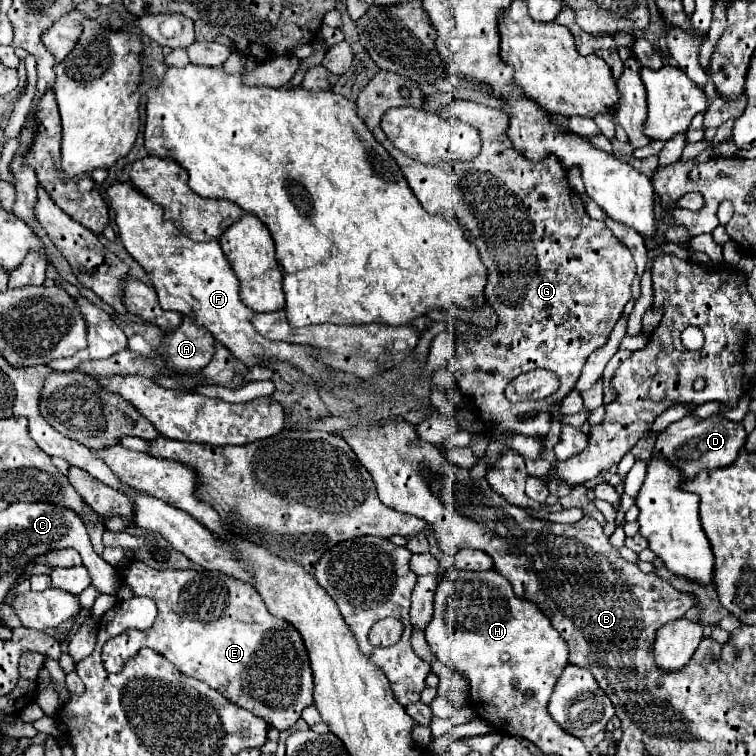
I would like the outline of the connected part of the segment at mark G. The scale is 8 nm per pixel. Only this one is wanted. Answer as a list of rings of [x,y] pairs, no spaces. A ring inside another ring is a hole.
[[[380,70],[380,72],[368,82],[368,86],[360,92],[356,104],[358,104],[358,114],[360,114],[360,116],[364,118],[364,122],[370,126],[370,130],[372,130],[374,136],[376,136],[376,140],[382,142],[382,144],[386,146],[388,154],[400,164],[400,168],[402,168],[402,172],[404,172],[404,176],[406,176],[406,180],[408,180],[408,184],[410,184],[414,196],[416,196],[416,198],[422,202],[422,206],[424,206],[428,212],[432,212],[432,214],[448,214],[448,212],[450,212],[450,214],[462,224],[468,242],[472,242],[474,246],[478,246],[480,260],[482,260],[482,264],[484,264],[486,270],[488,270],[488,282],[486,282],[484,292],[486,292],[488,302],[492,304],[492,308],[496,310],[496,314],[498,314],[498,318],[500,318],[500,320],[498,320],[498,326],[492,328],[492,330],[488,330],[488,334],[476,334],[476,326],[474,326],[474,324],[466,324],[464,328],[458,328],[458,324],[456,324],[456,326],[454,326],[454,330],[456,330],[456,352],[454,352],[454,356],[452,356],[450,362],[448,362],[448,368],[450,368],[450,372],[454,374],[454,378],[456,378],[460,390],[462,390],[464,394],[468,394],[468,402],[466,402],[466,404],[468,404],[470,408],[478,410],[478,414],[480,414],[482,418],[486,418],[486,420],[492,422],[492,426],[488,428],[488,430],[492,430],[492,432],[498,432],[498,430],[514,430],[514,432],[518,432],[518,434],[528,434],[528,436],[540,434],[540,436],[544,436],[544,434],[548,432],[548,428],[550,428],[548,406],[550,406],[552,402],[564,398],[570,390],[574,390],[574,386],[576,386],[576,382],[578,382],[578,378],[580,378],[580,372],[582,372],[582,368],[584,368],[588,356],[590,356],[596,348],[604,346],[604,342],[608,340],[608,336],[610,336],[614,324],[616,324],[618,318],[622,316],[622,310],[624,310],[626,302],[632,298],[630,284],[632,284],[632,280],[634,280],[634,276],[636,276],[636,264],[634,264],[634,258],[630,256],[630,250],[628,250],[618,238],[614,238],[614,234],[606,228],[606,224],[604,224],[602,220],[592,220],[592,218],[586,214],[584,204],[582,204],[582,198],[580,198],[580,196],[574,192],[574,188],[568,184],[566,170],[560,166],[560,162],[556,162],[556,158],[544,158],[544,162],[528,162],[528,158],[524,158],[524,154],[520,154],[520,152],[512,146],[512,140],[508,140],[508,132],[506,132],[506,130],[508,130],[508,114],[504,114],[504,110],[488,108],[488,106],[484,106],[484,104],[476,104],[476,102],[472,102],[472,100],[460,100],[460,98],[452,100],[452,102],[448,104],[448,107],[436,108],[434,110],[434,112],[444,119],[454,117],[460,120],[460,122],[466,122],[466,124],[474,126],[474,128],[478,130],[480,138],[482,138],[482,152],[484,152],[484,154],[480,154],[480,158],[474,160],[474,168],[462,168],[462,170],[466,170],[466,172],[459,173],[454,171],[453,167],[448,163],[438,162],[436,166],[428,166],[427,164],[422,164],[410,158],[406,154],[402,154],[402,152],[395,148],[394,144],[386,138],[384,130],[380,128],[382,114],[386,114],[390,108],[400,108],[400,106],[412,106],[412,108],[419,109],[424,108],[424,104],[426,104],[426,94],[418,88],[416,82],[412,82],[410,78],[404,78],[404,76],[396,74],[396,72]],[[404,86],[410,90],[410,94],[412,94],[410,98],[402,98],[402,96],[400,96],[400,88],[404,88]],[[534,368],[548,368],[548,370],[556,372],[556,374],[560,376],[560,388],[556,390],[556,394],[552,394],[552,396],[548,396],[548,398],[544,398],[544,400],[538,400],[538,402],[534,402],[534,404],[510,404],[510,402],[504,398],[504,388],[506,388],[508,382],[514,380],[518,374],[530,372],[530,370],[534,370]],[[530,410],[536,410],[536,412],[540,412],[540,414],[530,416],[530,418],[522,418],[522,412],[530,412]]]

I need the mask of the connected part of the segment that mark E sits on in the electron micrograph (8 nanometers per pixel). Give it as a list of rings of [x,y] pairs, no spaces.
[[[134,560],[128,570],[122,570],[120,580],[132,588],[134,596],[152,598],[158,606],[158,618],[148,632],[128,630],[104,644],[102,660],[108,672],[120,672],[126,660],[134,658],[138,650],[152,648],[168,658],[182,674],[204,680],[230,702],[250,710],[256,716],[262,716],[280,732],[290,730],[298,722],[302,710],[314,702],[314,680],[302,636],[286,620],[274,618],[266,610],[260,594],[250,584],[212,570],[156,570],[140,560]]]

